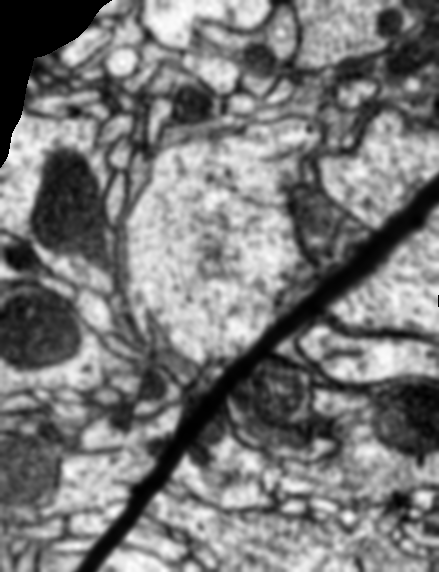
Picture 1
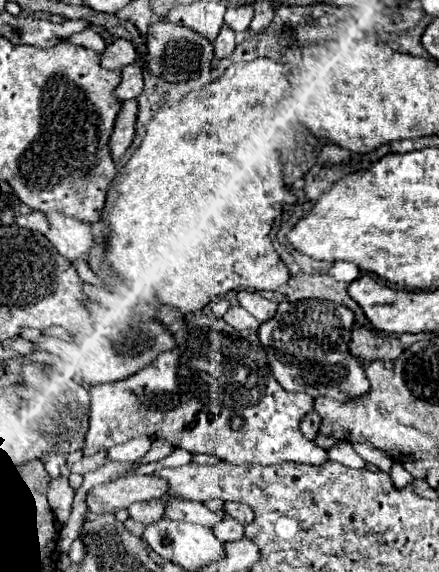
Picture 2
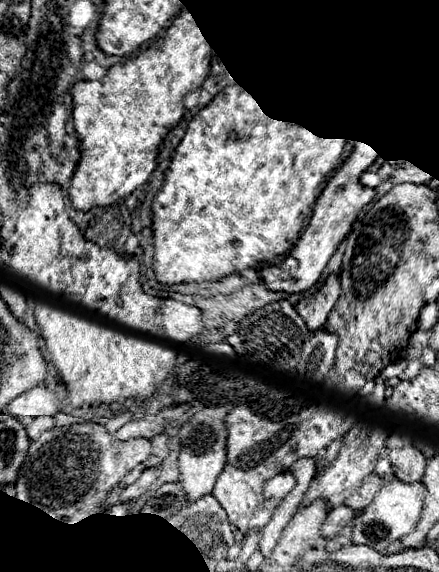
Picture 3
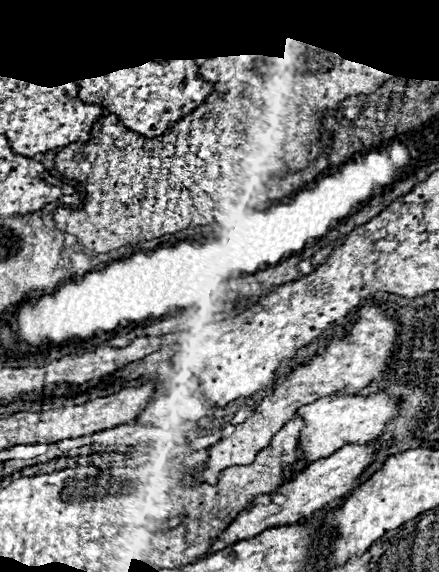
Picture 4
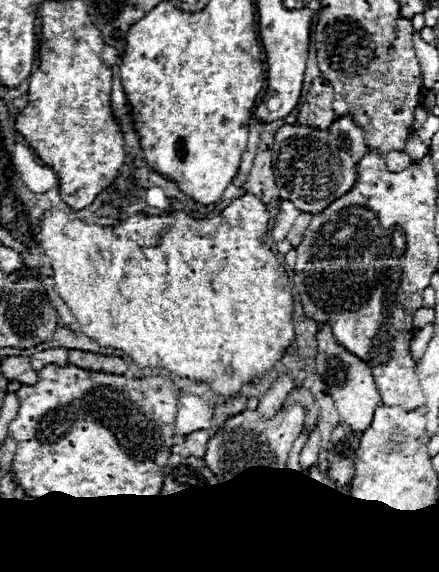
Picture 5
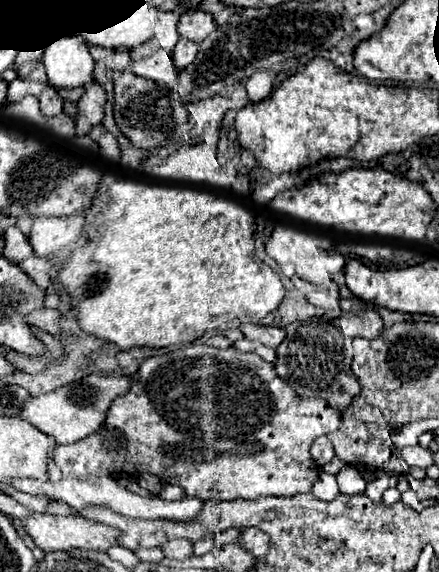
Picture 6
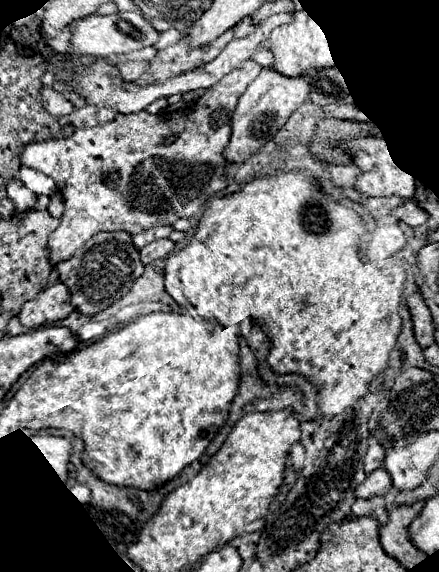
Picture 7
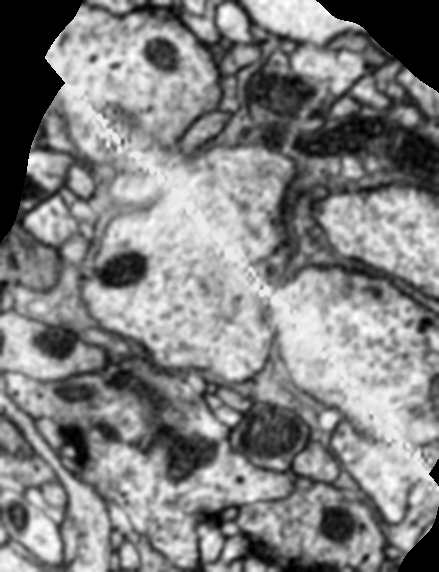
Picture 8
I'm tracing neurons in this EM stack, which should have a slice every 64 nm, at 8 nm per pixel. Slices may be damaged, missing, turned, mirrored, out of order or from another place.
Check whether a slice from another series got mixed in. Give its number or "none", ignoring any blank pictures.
4

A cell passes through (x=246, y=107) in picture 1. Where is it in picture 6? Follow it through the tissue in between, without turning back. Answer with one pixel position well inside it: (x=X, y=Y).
(x=185, y=53)

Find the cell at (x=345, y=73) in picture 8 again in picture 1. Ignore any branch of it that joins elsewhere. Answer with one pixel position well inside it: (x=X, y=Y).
(x=219, y=74)

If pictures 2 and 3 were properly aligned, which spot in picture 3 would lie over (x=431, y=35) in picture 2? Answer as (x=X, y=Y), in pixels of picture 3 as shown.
(x=110, y=36)

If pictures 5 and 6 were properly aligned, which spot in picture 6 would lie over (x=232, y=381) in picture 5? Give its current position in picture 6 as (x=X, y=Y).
(x=87, y=283)

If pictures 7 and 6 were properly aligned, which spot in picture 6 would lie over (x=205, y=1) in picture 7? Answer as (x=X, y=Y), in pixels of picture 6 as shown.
(x=68, y=556)

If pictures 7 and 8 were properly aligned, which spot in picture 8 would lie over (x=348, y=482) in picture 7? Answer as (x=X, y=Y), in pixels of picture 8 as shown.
(x=374, y=123)

